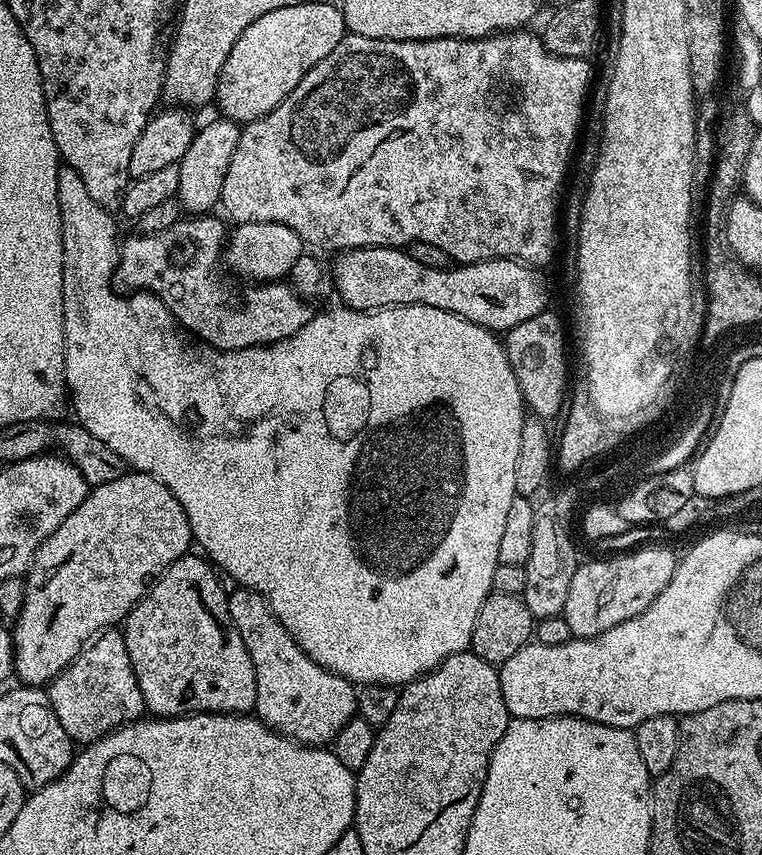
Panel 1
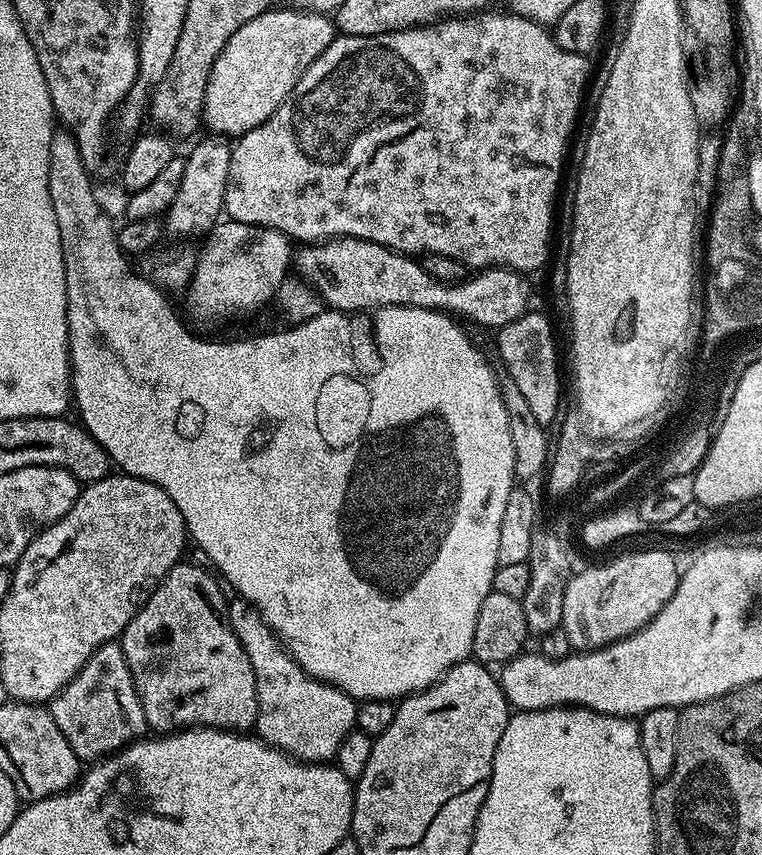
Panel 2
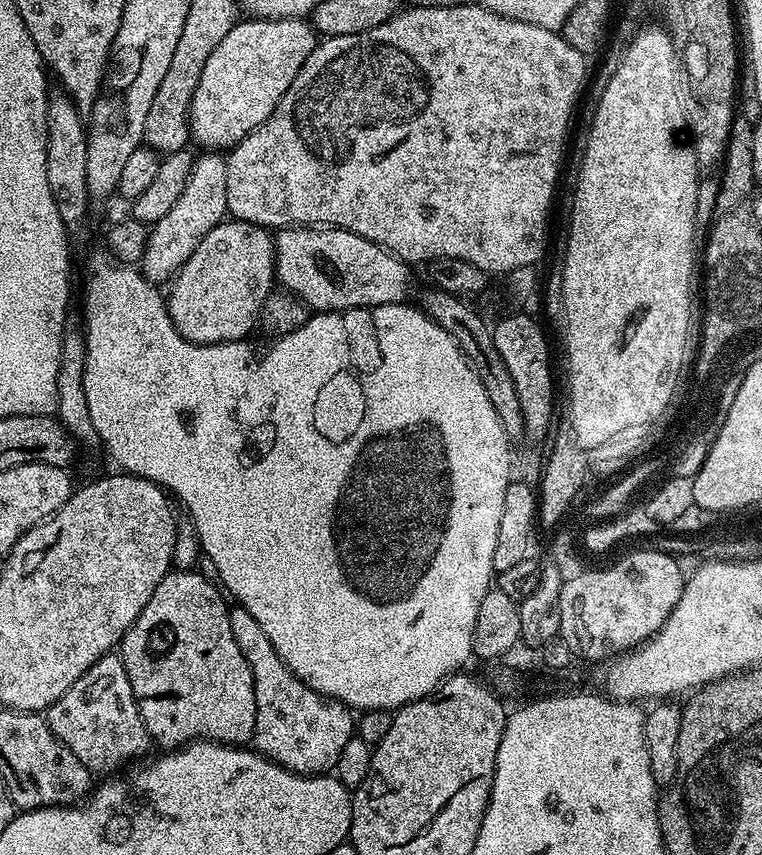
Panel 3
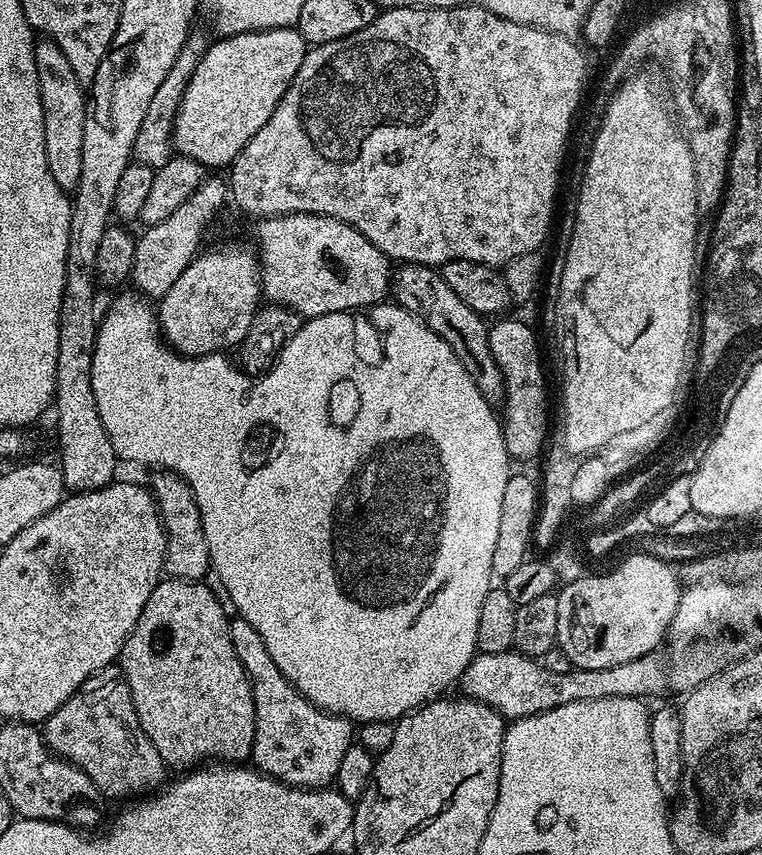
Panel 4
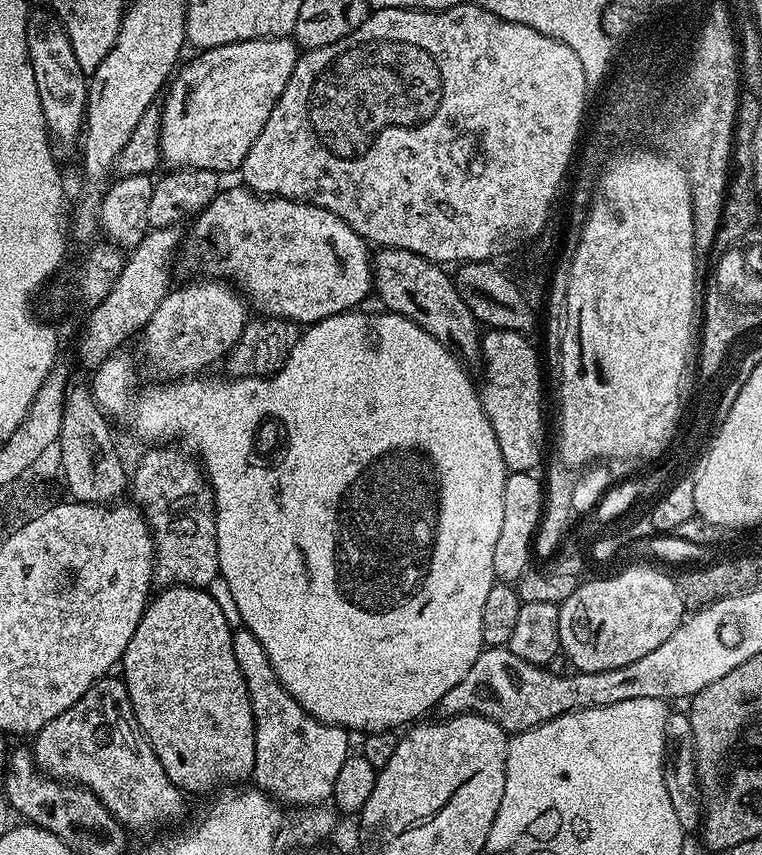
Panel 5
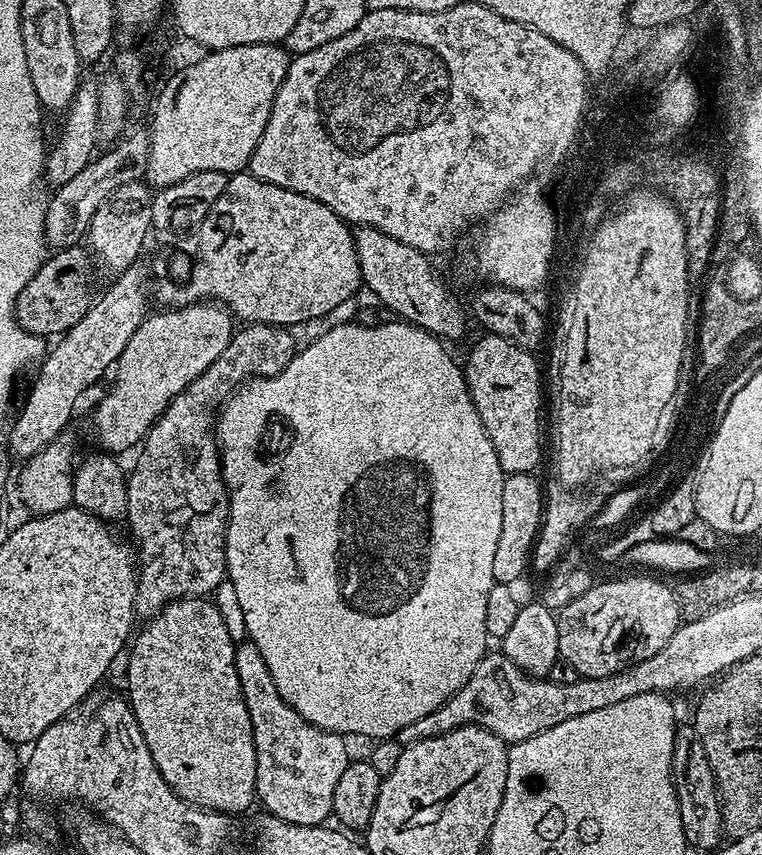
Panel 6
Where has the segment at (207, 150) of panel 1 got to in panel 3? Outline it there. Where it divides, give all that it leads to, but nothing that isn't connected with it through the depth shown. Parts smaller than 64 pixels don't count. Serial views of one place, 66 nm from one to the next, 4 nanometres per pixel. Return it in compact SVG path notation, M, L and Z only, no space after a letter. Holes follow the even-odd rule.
M208 150L197 155L192 162L190 178L186 178L186 187L182 194L163 218L158 218L156 224L151 225L146 242L144 257L139 262L144 276L157 286L171 281L179 272L180 267L198 250L198 242L214 230L214 226L223 224L228 216L228 203L226 202L226 166L227 159L215 151Z

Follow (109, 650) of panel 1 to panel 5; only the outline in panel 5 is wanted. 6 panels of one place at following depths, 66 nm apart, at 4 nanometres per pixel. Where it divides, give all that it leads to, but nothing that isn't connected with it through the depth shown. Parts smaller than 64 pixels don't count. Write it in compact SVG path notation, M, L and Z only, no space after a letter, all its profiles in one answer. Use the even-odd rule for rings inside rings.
M119 675L103 676L90 686L90 690L86 690L86 694L82 694L82 698L78 698L78 702L74 702L74 706L70 706L70 710L58 714L54 722L46 722L46 726L42 726L42 730L31 741L30 751L37 769L45 776L88 788L125 829L156 828L167 820L178 819L184 812L185 793L180 791L179 786L172 784L166 770L162 770L158 754L154 754L144 731L134 718L130 694Z

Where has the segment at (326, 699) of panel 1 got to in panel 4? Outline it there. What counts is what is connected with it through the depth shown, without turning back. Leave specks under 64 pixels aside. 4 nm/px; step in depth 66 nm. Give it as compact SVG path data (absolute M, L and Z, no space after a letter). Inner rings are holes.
M236 618L230 623L230 642L238 654L238 662L252 682L252 697L256 707L254 746L251 763L284 784L293 788L327 788L338 774L338 766L346 750L354 744L354 724L344 716L324 712L312 704L274 666L262 634L250 622Z

